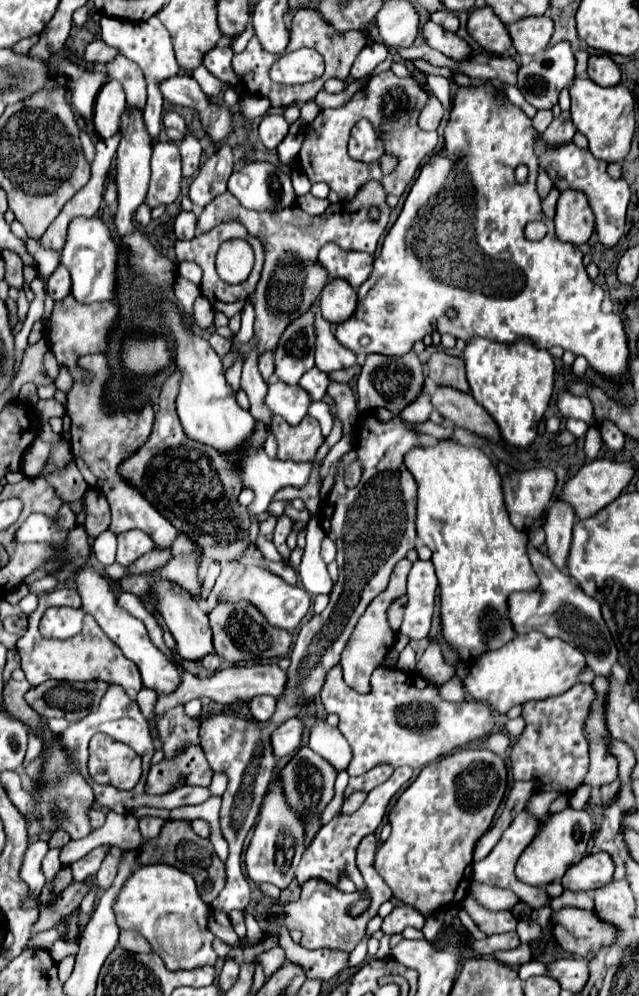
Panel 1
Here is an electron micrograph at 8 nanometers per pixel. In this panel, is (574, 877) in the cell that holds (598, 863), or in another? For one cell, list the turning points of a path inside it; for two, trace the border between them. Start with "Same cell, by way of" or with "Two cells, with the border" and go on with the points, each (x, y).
Same cell, by way of (587, 875)

